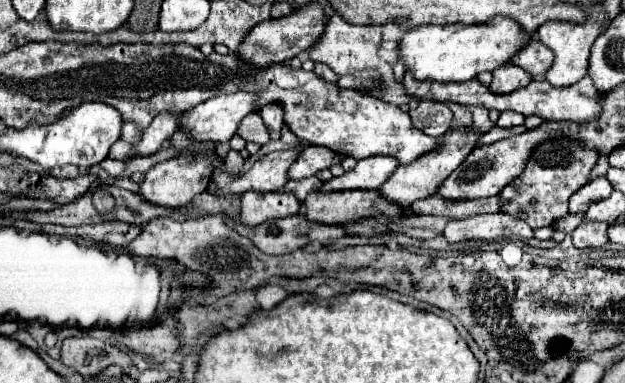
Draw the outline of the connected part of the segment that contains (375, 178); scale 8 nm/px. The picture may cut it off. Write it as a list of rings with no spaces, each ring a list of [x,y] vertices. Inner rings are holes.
[[[370,156],[358,160],[356,168],[344,172],[340,178],[324,182],[322,192],[340,192],[340,190],[378,190],[390,174],[398,168],[398,158],[394,156]]]

